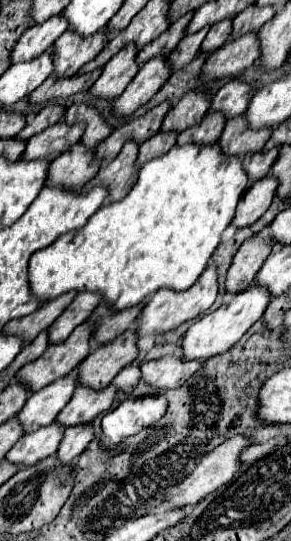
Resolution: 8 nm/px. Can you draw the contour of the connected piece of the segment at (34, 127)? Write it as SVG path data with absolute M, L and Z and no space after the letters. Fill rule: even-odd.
M47 105L47 107L43 107L37 113L37 117L29 125L25 125L25 129L17 135L17 139L29 139L35 133L41 133L43 129L47 129L47 127L55 125L57 121L61 121L63 115L65 115L65 107L63 105Z

